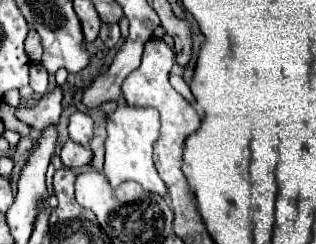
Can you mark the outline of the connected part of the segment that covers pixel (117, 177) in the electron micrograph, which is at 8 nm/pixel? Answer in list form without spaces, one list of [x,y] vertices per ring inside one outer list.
[[[118,104],[118,108],[108,114],[106,118],[106,160],[104,160],[104,174],[108,182],[116,188],[126,180],[136,180],[142,184],[144,190],[154,192],[168,200],[168,188],[158,176],[152,160],[152,146],[160,136],[160,118],[158,110],[154,108],[130,108],[126,104]]]

